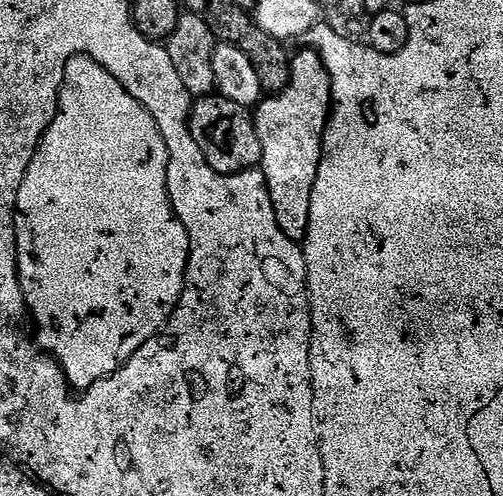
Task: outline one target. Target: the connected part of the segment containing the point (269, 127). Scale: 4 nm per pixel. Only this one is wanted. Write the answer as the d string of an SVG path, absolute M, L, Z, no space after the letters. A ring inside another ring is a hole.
M303 48L291 59L291 79L277 95L260 101L253 117L261 140L261 169L273 200L277 224L289 240L303 243L309 228L309 208L323 159L323 134L331 117L331 77L316 50Z

